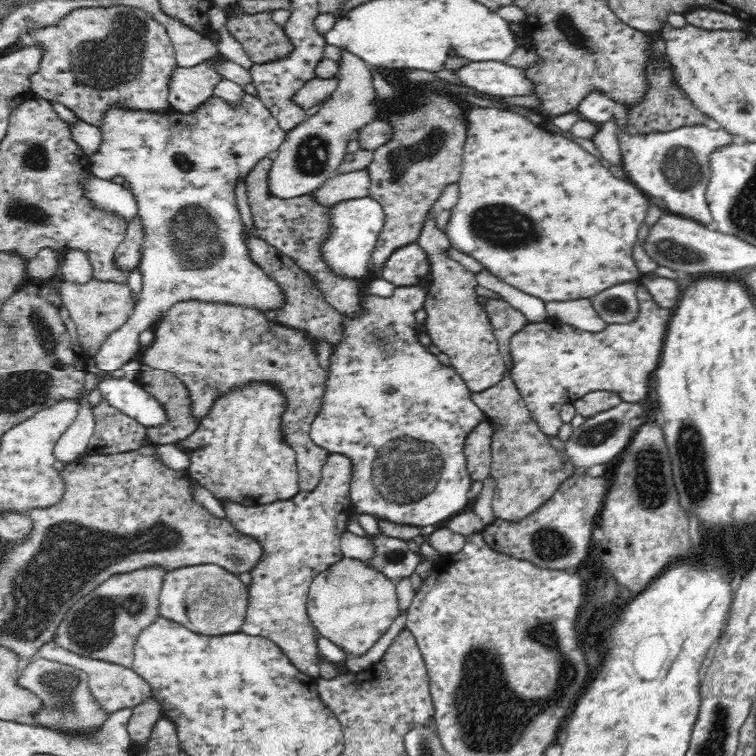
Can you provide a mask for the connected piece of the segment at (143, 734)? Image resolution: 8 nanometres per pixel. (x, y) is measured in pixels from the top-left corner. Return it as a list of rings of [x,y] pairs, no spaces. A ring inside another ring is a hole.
[[[154,698],[134,706],[134,714],[132,714],[130,724],[128,724],[128,734],[130,734],[130,738],[134,740],[136,746],[140,746],[140,748],[148,746],[148,740],[152,736],[154,724],[160,718],[164,718],[162,708],[160,708],[160,702],[154,700]]]

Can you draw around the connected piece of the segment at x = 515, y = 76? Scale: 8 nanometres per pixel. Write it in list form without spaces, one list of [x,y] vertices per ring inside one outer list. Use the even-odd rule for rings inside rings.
[[[498,60],[468,62],[452,70],[452,74],[464,84],[484,94],[494,96],[530,96],[532,84],[524,76],[524,70]]]

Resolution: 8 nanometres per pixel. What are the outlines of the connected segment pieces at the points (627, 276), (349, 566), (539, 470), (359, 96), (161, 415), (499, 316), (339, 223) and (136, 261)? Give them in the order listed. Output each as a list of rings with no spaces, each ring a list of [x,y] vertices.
[[[464,102],[466,108],[466,118],[468,118],[468,134],[466,134],[466,146],[464,146],[464,162],[462,162],[462,176],[460,176],[460,198],[458,198],[458,206],[454,206],[454,210],[450,210],[450,220],[446,224],[446,228],[442,230],[450,242],[452,248],[476,258],[484,270],[490,270],[496,278],[516,286],[518,290],[532,294],[536,298],[542,298],[544,302],[550,300],[578,300],[578,298],[594,298],[596,294],[626,282],[626,280],[640,280],[642,274],[638,272],[638,268],[634,266],[632,260],[632,244],[638,240],[638,226],[644,222],[646,216],[646,200],[644,194],[638,186],[634,186],[630,180],[622,182],[616,180],[602,164],[598,158],[594,158],[592,154],[588,154],[586,150],[582,150],[578,144],[552,134],[540,126],[534,126],[532,122],[528,122],[526,118],[508,112],[508,110],[496,110],[496,108],[476,108],[470,102]]]
[[[342,556],[328,570],[318,574],[308,594],[308,616],[322,638],[340,646],[348,656],[366,654],[374,642],[390,628],[392,620],[400,614],[398,584],[390,576],[364,560]]]
[[[510,370],[496,386],[482,392],[472,392],[472,402],[486,414],[490,426],[494,426],[490,448],[492,478],[498,480],[492,500],[494,514],[496,518],[518,522],[548,502],[564,478],[574,474],[574,468],[564,462],[562,454],[548,442],[546,432],[542,432],[534,422],[518,386],[510,378]]]
[[[346,50],[342,52],[344,52],[344,64],[340,64],[338,72],[340,82],[334,90],[334,98],[320,112],[316,112],[316,116],[310,116],[308,120],[292,128],[286,134],[282,146],[272,156],[272,166],[266,176],[266,184],[270,194],[276,198],[282,200],[300,198],[318,190],[326,180],[336,178],[336,170],[346,156],[348,138],[356,138],[362,126],[380,120],[378,94],[374,92],[372,86],[370,66],[362,58],[356,58]]]
[[[108,378],[96,388],[102,390],[102,398],[110,406],[134,418],[144,428],[160,430],[164,428],[164,424],[168,424],[168,412],[164,410],[162,402],[154,394],[146,392],[140,384],[132,384],[126,378],[124,380]]]
[[[490,300],[490,304],[486,306],[486,312],[490,316],[490,322],[492,322],[492,328],[494,328],[494,336],[496,336],[498,344],[500,344],[500,352],[504,356],[504,364],[508,368],[512,368],[510,340],[514,338],[514,334],[518,334],[530,322],[524,316],[524,312],[512,308],[506,300]]]
[[[354,198],[354,200],[344,200],[328,210],[328,236],[322,240],[318,252],[326,268],[340,278],[348,280],[364,280],[372,272],[372,256],[378,244],[378,236],[384,228],[386,214],[380,202],[374,198]]]
[[[134,216],[130,220],[130,226],[126,230],[126,238],[124,242],[118,246],[114,258],[118,262],[120,268],[124,270],[134,270],[140,266],[142,260],[142,248],[144,248],[144,222],[140,216]]]

